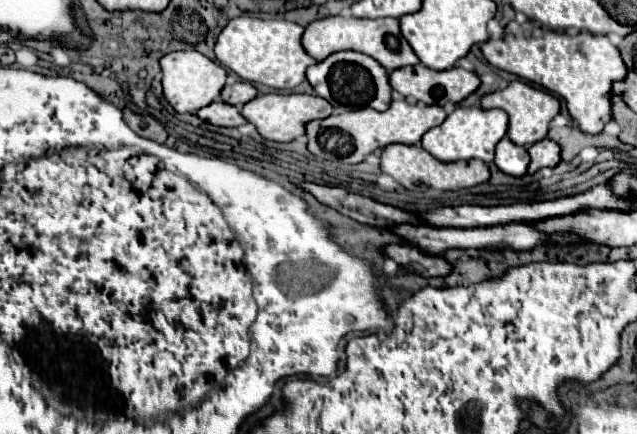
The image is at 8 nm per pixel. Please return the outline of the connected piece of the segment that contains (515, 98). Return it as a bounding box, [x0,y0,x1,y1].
[480,80,560,146]

